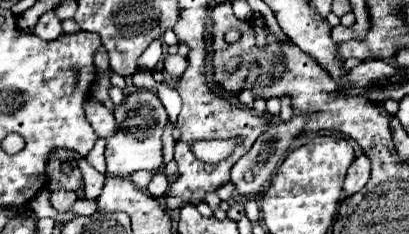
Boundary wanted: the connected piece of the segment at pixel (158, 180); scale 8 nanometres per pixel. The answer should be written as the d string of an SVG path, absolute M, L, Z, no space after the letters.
M156 173L152 177L152 181L148 183L146 191L148 191L153 197L161 197L166 193L168 189L168 179L162 175L162 173Z

